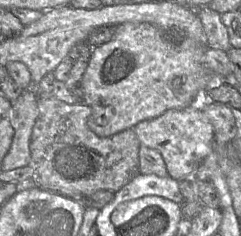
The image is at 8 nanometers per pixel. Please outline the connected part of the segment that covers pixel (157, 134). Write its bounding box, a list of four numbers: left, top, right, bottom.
[133,106,215,181]

